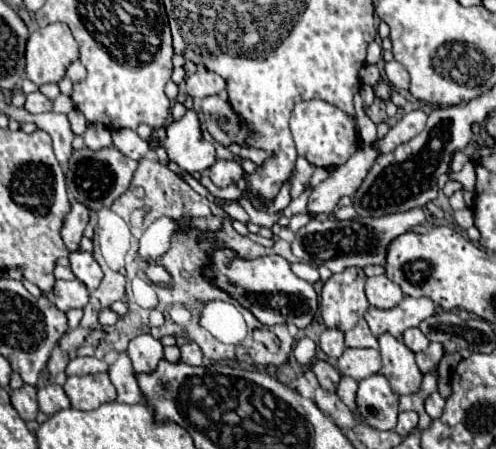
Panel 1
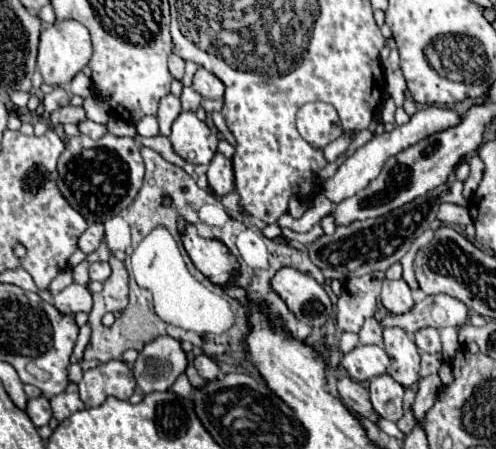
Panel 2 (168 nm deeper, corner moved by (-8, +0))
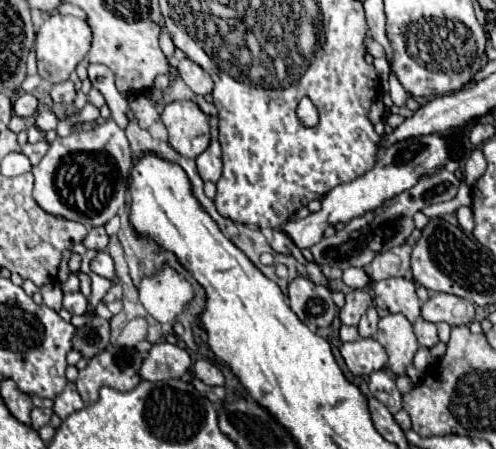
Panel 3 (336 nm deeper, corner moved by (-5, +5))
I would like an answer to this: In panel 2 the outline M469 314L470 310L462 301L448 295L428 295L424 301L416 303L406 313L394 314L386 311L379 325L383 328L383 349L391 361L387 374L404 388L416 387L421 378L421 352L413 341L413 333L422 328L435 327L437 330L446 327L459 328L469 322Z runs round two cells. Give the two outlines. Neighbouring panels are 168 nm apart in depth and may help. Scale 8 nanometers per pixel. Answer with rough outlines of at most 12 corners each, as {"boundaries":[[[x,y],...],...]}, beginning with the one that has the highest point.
{"boundaries":[[[428,295],[408,312],[386,311],[380,328],[408,336],[422,328],[459,328],[470,310],[448,295]],[[383,328],[387,374],[404,388],[421,378],[421,352],[413,336]]]}

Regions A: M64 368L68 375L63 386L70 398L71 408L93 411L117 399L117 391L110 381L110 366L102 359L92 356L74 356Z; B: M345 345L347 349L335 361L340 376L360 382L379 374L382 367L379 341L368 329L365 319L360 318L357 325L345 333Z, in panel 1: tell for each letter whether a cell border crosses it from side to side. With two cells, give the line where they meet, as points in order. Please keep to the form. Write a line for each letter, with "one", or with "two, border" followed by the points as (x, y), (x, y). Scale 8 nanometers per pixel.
A: two, border (106, 372), (87, 374), (68, 376)
B: two, border (347, 348), (372, 347), (378, 350)

